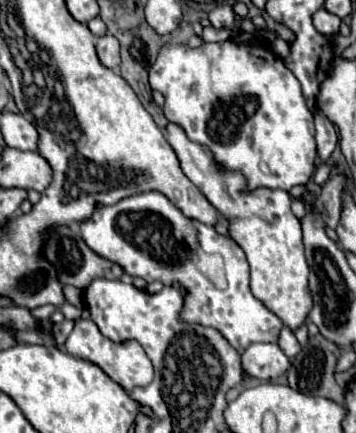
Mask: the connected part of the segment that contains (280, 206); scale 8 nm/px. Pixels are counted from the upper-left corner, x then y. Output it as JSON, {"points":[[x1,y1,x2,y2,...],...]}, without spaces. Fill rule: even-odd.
{"points":[[168,122,166,124,166,140,170,142,170,146,174,148,176,156,182,162,182,170,184,174,200,188,200,192,212,202,212,206,228,220,228,228,230,234,234,238,234,242,246,252,248,264,250,264,250,288,252,294,270,310,274,312,282,324,286,328,290,328,292,332,296,332,300,326,304,326,308,322,308,312,312,310,312,296,308,290,308,262,304,256,304,244,302,244,302,228,300,228,300,220,292,214,290,210,290,196,284,190,270,190,270,188,254,188,248,190,246,188,246,176,242,172,230,172,224,166,220,166,212,152,198,142,192,142,184,128,178,124]]}

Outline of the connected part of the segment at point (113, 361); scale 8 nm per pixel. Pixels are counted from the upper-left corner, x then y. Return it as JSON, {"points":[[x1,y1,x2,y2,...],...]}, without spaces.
{"points":[[76,320,72,334,68,336,66,344,64,344,66,352,70,352,76,358,82,360,90,360,94,364,98,364,114,382,118,382,126,392,132,392,132,388,136,386,146,386,152,382,154,370,152,370,152,362,146,356,144,348,140,344,136,344,134,340,126,342,126,344,116,344,112,340,108,340,106,336,102,336,102,332,98,330,98,326,92,320]]}

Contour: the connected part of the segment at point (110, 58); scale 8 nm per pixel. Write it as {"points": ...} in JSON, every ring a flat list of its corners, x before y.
{"points":[[104,34,96,40,96,52,104,66,116,70,120,64,120,46,112,34]]}

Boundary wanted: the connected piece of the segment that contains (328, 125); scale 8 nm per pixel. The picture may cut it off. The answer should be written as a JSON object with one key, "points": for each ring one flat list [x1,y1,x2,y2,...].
{"points":[[318,106,318,112,314,114,314,124,316,124,316,144,318,144,318,156,322,160,326,160,332,150,336,148,338,144,338,134,336,134,336,128,334,124,322,114,320,106]]}

